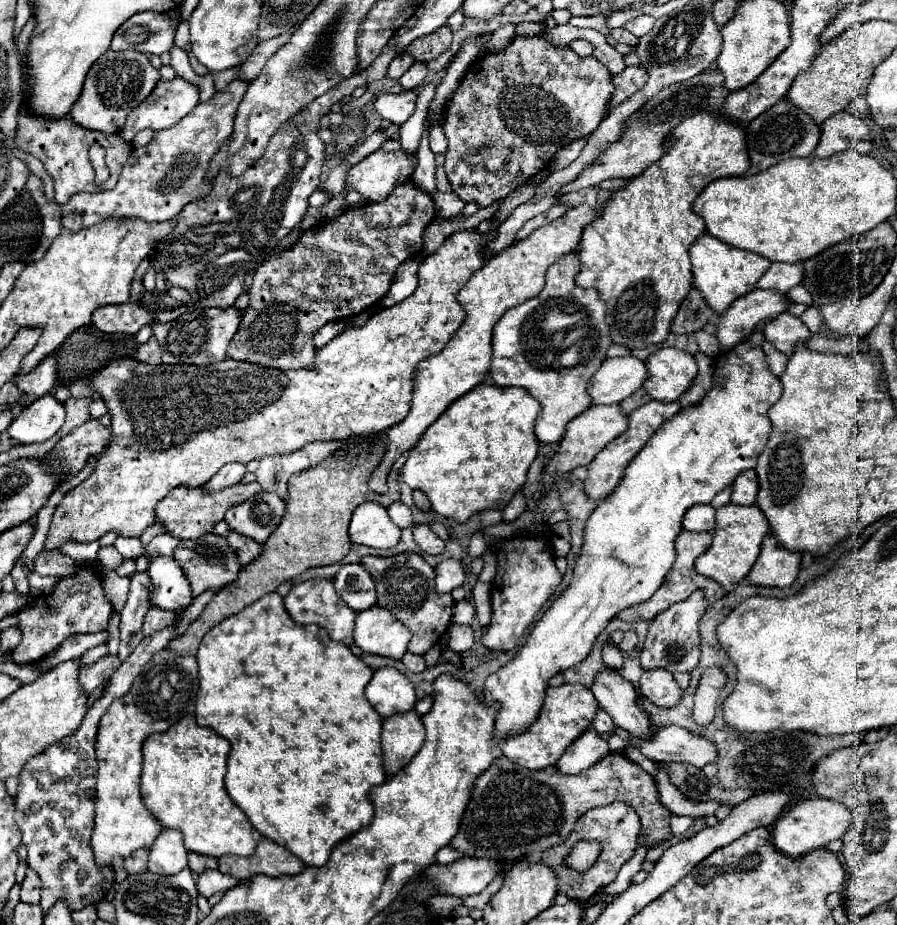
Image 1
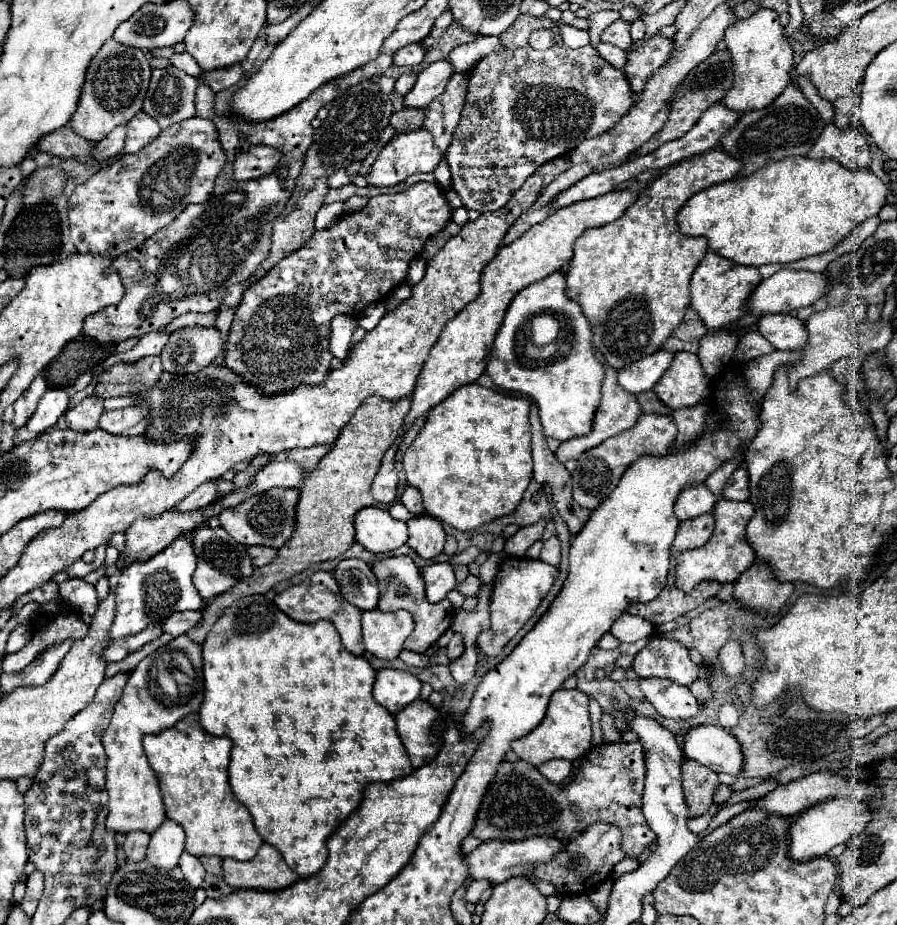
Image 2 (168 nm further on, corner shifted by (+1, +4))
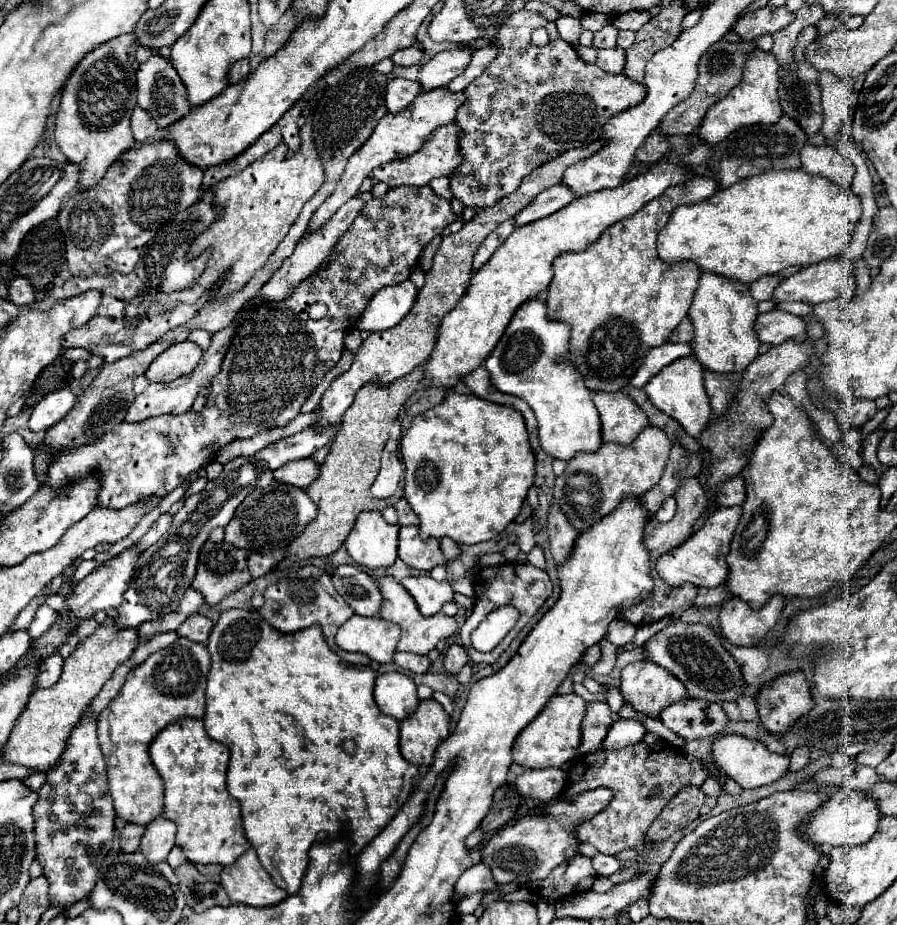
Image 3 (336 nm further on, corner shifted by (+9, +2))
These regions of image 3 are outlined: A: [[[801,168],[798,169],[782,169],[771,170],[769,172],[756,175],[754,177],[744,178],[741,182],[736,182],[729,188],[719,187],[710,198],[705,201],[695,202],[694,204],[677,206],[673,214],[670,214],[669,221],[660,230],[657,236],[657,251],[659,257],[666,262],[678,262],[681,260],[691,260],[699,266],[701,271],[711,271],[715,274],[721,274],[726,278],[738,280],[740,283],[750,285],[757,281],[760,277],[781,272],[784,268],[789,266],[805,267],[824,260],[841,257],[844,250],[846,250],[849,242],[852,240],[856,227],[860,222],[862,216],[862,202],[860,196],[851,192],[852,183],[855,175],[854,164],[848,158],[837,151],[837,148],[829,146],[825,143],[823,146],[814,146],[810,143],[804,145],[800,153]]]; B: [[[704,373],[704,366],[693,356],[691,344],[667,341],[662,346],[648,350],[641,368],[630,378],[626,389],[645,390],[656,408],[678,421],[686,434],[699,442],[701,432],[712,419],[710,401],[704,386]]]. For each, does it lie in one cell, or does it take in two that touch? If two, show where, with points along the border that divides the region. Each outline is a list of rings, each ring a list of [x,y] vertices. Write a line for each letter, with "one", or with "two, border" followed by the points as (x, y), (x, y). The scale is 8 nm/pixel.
A: two, border (801, 168), (809, 173), (818, 173), (843, 189), (850, 190)
B: two, border (692, 355), (684, 355), (668, 363), (643, 389)

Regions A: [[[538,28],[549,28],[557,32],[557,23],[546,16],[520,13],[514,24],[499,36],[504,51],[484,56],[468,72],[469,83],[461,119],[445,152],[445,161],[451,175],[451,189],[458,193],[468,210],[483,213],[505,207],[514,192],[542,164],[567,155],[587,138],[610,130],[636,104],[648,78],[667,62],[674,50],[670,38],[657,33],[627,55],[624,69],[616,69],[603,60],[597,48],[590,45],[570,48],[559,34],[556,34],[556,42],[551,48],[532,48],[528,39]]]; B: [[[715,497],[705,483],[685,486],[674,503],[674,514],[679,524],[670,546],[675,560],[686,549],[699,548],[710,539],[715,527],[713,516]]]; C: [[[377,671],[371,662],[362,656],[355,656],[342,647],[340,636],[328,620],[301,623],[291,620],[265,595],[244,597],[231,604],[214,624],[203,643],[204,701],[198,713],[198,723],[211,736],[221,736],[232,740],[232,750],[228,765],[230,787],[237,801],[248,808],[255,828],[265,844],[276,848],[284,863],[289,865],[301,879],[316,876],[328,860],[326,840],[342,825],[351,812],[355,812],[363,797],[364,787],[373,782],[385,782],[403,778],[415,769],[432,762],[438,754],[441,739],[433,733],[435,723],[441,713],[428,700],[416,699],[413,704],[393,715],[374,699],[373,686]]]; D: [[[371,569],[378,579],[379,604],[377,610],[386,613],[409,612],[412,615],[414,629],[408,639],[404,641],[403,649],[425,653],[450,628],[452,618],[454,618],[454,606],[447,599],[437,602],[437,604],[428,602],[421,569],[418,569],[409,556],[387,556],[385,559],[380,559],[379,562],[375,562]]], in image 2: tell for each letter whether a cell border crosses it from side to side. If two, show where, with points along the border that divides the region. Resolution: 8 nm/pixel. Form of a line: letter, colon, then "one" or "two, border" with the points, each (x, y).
A: two, border (623, 69), (622, 71), (629, 86), (638, 95)
B: two, border (712, 511), (706, 511), (695, 517), (679, 521)
C: two, border (395, 715), (394, 721), (398, 736), (401, 739), (409, 762), (415, 768)
D: one

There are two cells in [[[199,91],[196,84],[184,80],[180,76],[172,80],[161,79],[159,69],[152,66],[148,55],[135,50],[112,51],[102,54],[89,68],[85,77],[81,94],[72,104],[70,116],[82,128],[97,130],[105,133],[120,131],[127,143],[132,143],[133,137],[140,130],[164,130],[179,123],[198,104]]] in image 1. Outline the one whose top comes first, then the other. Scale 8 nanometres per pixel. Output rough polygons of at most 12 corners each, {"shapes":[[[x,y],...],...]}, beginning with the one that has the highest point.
{"shapes":[[[109,49],[89,68],[70,116],[121,132],[160,79],[148,55]],[[160,79],[121,131],[164,130],[198,104],[196,84]]]}

